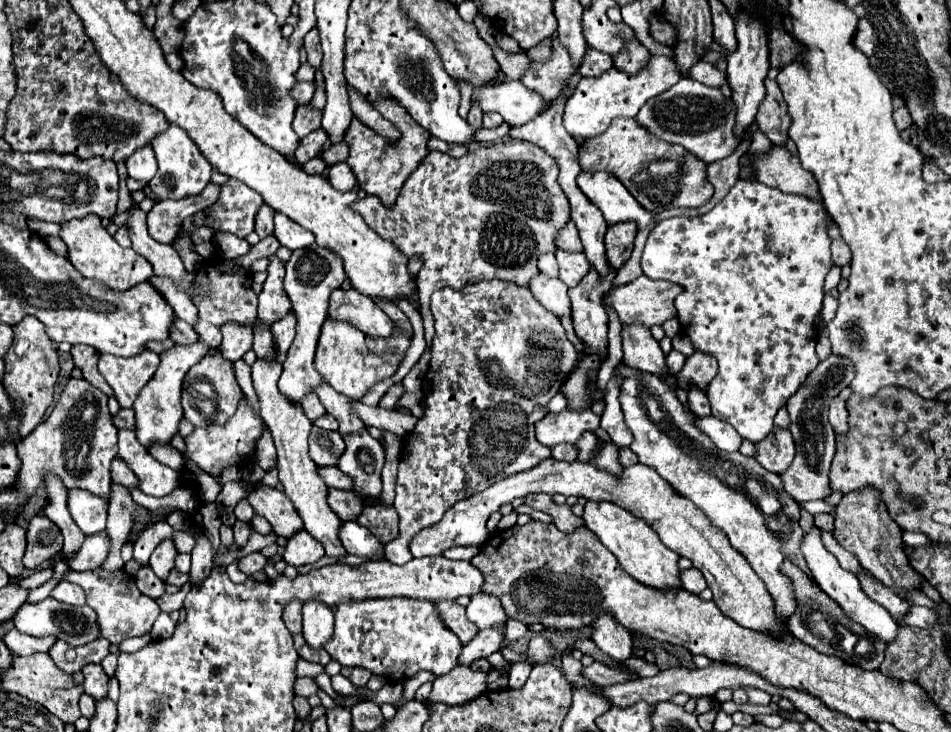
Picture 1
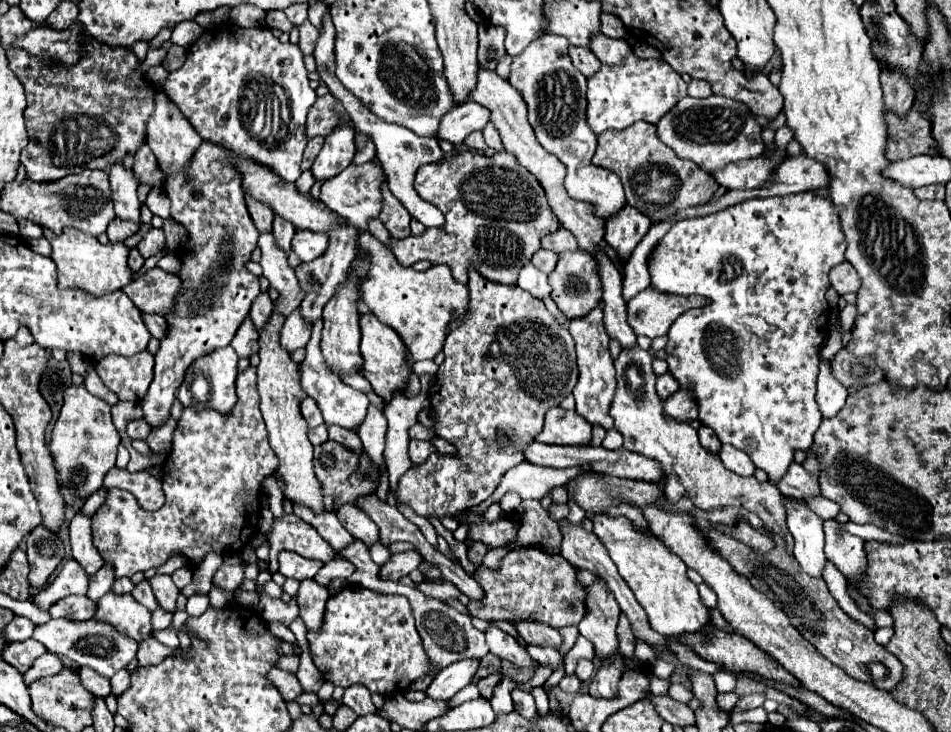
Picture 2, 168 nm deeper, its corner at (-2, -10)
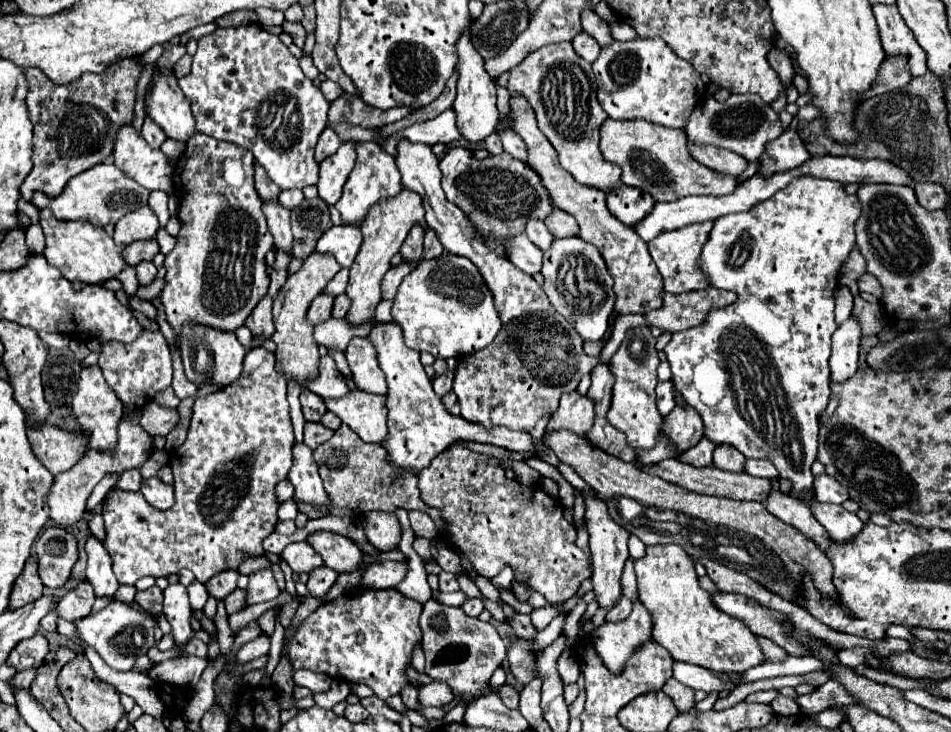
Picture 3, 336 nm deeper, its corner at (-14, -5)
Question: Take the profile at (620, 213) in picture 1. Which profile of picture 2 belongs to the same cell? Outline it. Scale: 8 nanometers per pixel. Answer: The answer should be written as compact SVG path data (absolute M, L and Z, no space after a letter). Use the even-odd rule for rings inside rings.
M556 34L534 40L520 56L514 56L508 82L528 104L528 120L538 142L566 166L564 186L568 194L574 200L590 204L594 216L606 222L626 206L626 198L620 178L590 162L596 150L596 136L590 126L586 126L586 76L574 68L568 46L570 42Z

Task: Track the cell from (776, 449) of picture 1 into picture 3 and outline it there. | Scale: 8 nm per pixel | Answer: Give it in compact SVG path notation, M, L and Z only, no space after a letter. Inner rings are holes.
M818 475L814 479L814 489L816 489L816 499L824 501L824 503L844 503L848 497L848 491L834 481L834 477L830 475Z

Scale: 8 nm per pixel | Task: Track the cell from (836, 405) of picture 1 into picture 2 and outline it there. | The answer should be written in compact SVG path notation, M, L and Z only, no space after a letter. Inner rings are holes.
M822 360L818 376L818 394L816 394L822 418L834 418L846 404L846 398L848 390L836 378L830 378L830 362Z

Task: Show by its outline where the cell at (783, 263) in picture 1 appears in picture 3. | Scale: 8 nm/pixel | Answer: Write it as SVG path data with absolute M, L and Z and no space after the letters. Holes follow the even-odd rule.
M802 175L794 181L790 181L790 185L786 185L782 191L774 193L774 197L754 205L754 209L744 211L744 213L734 213L734 215L726 215L722 219L716 221L716 225L712 227L710 239L702 249L702 257L700 257L700 267L706 273L706 277L710 279L712 287L718 289L730 289L738 295L736 303L728 305L726 309L714 309L706 323L686 329L686 331L678 331L672 333L670 343L664 347L664 353L668 357L668 363L672 367L672 379L676 389L686 397L688 405L694 407L698 411L698 415L704 421L704 437L710 439L714 445L732 445L736 447L744 457L748 459L770 459L776 469L780 471L780 477L790 479L792 481L792 489L810 489L814 477L810 473L810 465L816 461L816 445L818 445L818 413L822 413L822 409L826 409L826 401L830 397L830 367L828 367L828 359L830 359L830 337L834 333L834 329L838 327L834 321L834 291L838 289L838 269L840 265L846 261L848 253L854 249L856 245L856 237L854 237L854 225L860 217L860 199L856 195L848 195L844 191L844 185L838 181L830 181L830 179L820 179L820 177L812 177L812 175ZM702 357L712 357L720 363L720 367L728 373L728 385L726 385L726 397L718 407L706 407L700 397L696 395L696 389L692 385L692 367L696 363L702 361Z

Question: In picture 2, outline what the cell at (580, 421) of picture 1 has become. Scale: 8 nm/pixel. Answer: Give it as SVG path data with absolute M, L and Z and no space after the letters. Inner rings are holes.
M558 406L546 414L544 430L536 436L536 440L542 444L590 446L592 424L576 414L576 410L562 410Z

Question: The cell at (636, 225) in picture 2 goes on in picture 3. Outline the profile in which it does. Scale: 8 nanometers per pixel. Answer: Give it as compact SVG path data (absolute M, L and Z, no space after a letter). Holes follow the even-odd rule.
M620 185L606 195L606 207L616 219L630 227L646 217L646 213L650 213L650 209L654 207L654 199L650 197L650 193L644 193L636 187Z

